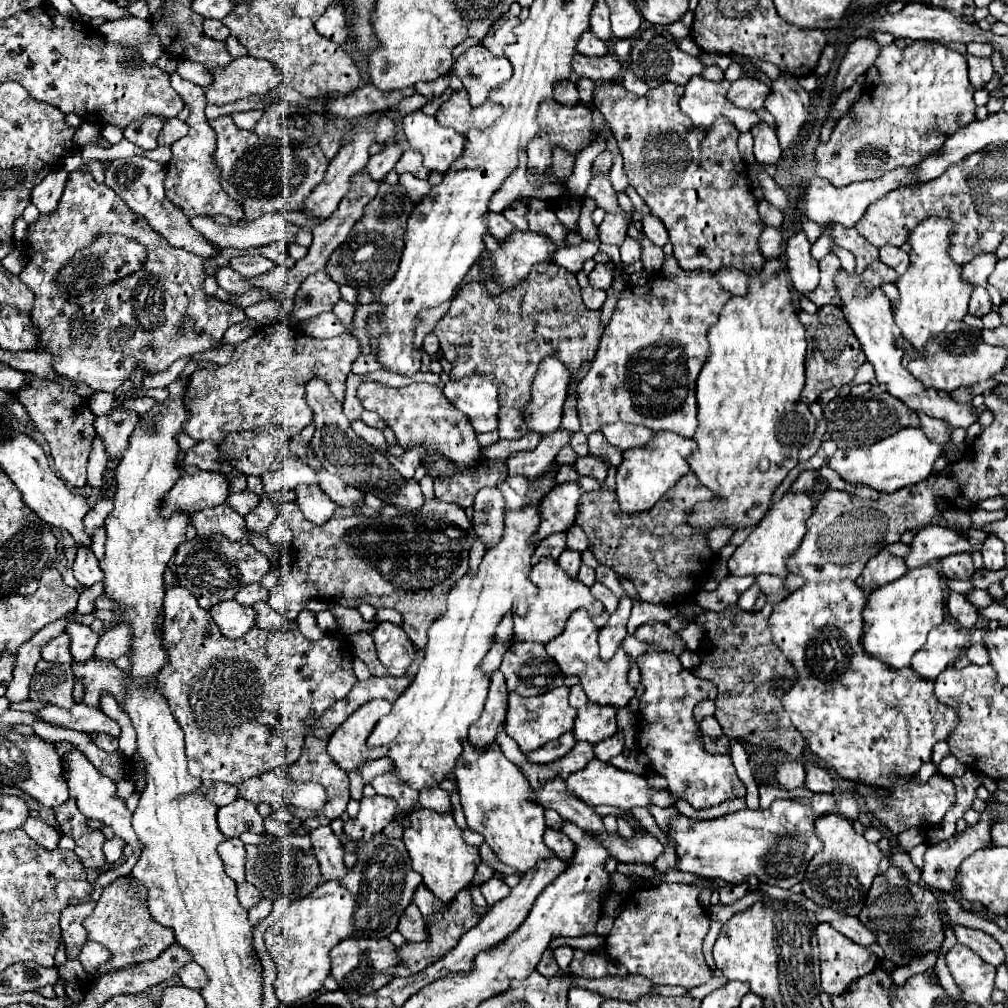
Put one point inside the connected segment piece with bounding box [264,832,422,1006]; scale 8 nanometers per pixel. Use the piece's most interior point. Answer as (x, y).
(368, 901)

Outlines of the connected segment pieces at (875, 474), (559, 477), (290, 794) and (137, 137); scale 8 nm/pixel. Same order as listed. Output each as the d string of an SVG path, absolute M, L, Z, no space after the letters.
M902 428L890 438L884 438L870 446L868 450L838 450L830 458L830 468L836 470L848 484L868 484L878 492L896 492L904 486L918 484L926 476L930 476L934 460L940 458L942 446L928 440L928 436L920 428Z
M562 464L560 468L558 468L558 472L556 472L556 482L560 484L560 482L566 482L566 480L578 480L578 472L574 470L574 466L572 464Z
M292 784L284 793L285 805L302 806L308 810L320 810L326 802L324 788L320 784Z
M138 120L138 124L130 124L130 128L126 128L126 140L130 140L132 144L140 146L142 150L154 150L158 132L162 130L164 120Z

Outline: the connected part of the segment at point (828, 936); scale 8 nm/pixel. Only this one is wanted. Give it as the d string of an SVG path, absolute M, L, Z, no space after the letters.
M818 924L816 928L818 936L818 948L820 948L820 970L822 970L822 990L830 996L842 996L848 992L850 984L858 978L870 974L878 966L878 956L868 952L864 946L854 944L852 940L846 940L840 932L836 932L830 924Z

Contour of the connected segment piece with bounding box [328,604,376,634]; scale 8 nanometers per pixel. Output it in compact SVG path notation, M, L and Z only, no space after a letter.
M330 604L328 610L334 614L334 618L338 622L338 628L344 630L346 634L354 634L354 632L362 632L362 630L372 630L376 626L376 620L372 620L372 622L362 620L358 610L354 610L354 608L344 608L344 606L338 606L338 604Z

